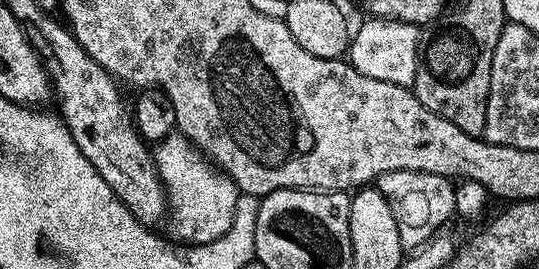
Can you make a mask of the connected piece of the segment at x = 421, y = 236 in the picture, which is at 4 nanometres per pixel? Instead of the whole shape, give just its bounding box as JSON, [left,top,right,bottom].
[376,169,455,251]

